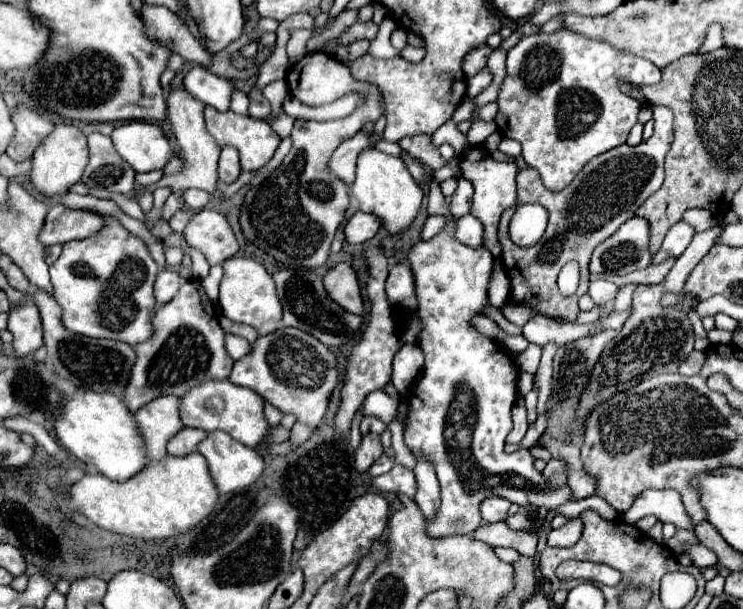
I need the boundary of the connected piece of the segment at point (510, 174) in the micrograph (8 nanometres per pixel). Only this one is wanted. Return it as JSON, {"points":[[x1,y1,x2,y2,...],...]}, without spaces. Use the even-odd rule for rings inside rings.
{"points":[[475,145,475,147,467,147,461,157,459,157,459,169,461,175,465,179,469,179,475,187,473,193,473,201,471,201,471,215,477,217,483,223,483,245,491,251,491,255,497,259,501,257,501,247,497,243,497,225,499,225,499,217,501,213,515,205,515,175,517,175,517,165,511,163,503,163,503,161,495,161,489,151,483,145]]}

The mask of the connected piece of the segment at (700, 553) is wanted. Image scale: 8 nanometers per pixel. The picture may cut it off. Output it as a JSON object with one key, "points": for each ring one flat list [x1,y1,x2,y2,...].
{"points":[[695,543,687,547,687,555,691,557,691,561,699,568,713,567,717,564,718,559,711,549,707,549,703,543]]}

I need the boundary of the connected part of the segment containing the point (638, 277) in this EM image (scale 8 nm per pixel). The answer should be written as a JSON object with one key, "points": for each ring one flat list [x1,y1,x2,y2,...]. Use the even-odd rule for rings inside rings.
{"points":[[667,259,661,265,649,265,647,269,633,271,633,273,623,275,623,277,615,277,613,281,619,287,623,287,623,285,657,285,663,281,663,277,669,273,671,267,673,267,673,259]]}

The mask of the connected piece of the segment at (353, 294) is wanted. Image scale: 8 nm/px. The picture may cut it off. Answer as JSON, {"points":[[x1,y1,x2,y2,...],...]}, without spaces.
{"points":[[349,261,339,263,331,271,327,271,325,289,333,297,333,301,337,301,349,313,357,313,357,315,365,313,365,305,363,305,363,297,361,297,361,285,359,285,357,273]]}

